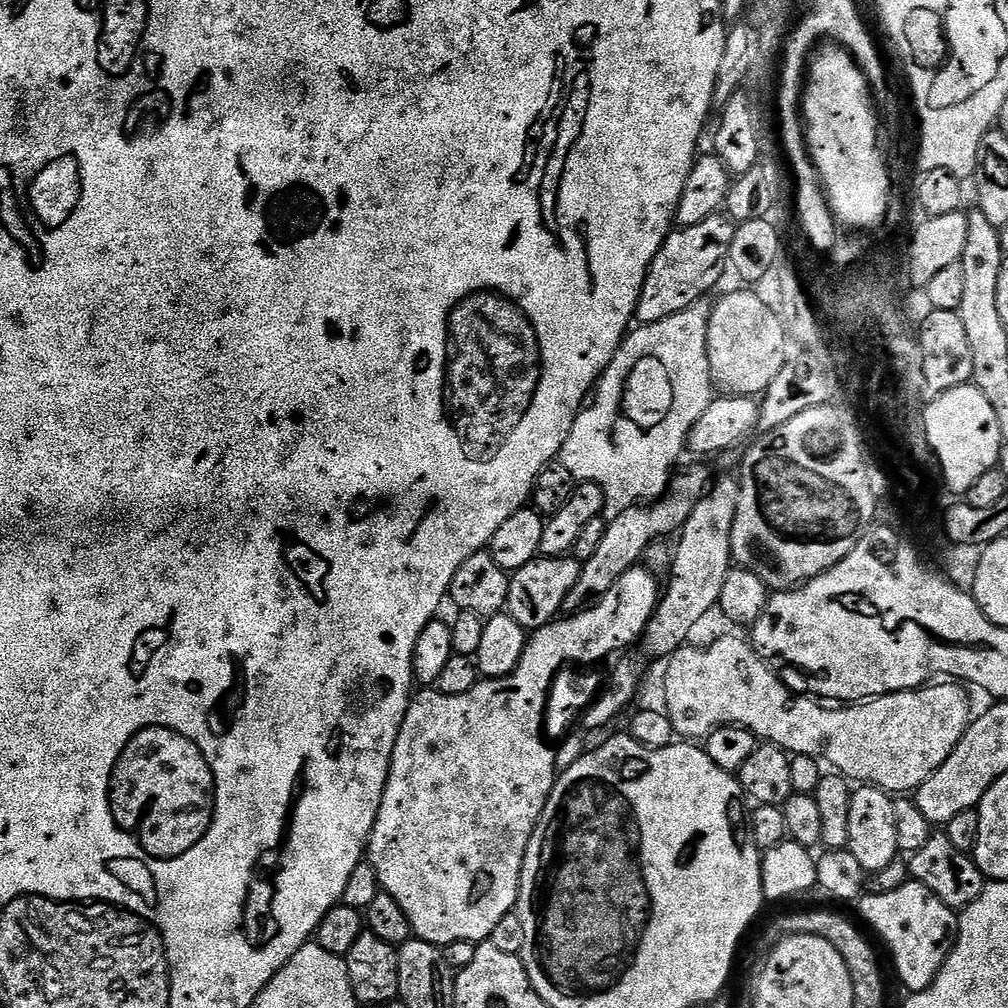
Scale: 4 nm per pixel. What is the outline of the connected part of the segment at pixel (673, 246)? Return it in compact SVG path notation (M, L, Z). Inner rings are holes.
M717 214L698 222L698 226L677 227L662 242L650 270L642 294L638 298L635 319L640 324L662 322L670 314L678 314L705 299L708 291L730 268L728 255L734 242L737 221L727 214Z

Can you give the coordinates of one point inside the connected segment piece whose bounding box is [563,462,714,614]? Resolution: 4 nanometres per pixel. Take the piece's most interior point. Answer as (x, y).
(629, 534)

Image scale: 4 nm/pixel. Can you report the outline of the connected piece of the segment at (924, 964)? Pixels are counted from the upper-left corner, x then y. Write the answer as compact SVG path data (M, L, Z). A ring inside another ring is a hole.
M909 879L890 894L863 895L858 901L864 920L884 939L892 951L892 964L909 993L926 990L942 970L946 958L956 944L960 929L957 909L946 906L938 894L934 894L917 880Z

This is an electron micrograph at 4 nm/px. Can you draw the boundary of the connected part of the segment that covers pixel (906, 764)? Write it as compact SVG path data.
M724 636L709 648L692 647L685 646L672 653L667 661L668 669L664 672L663 707L677 737L707 738L714 728L739 724L742 728L749 728L761 741L783 748L792 756L815 756L825 765L833 764L836 767L833 769L848 777L849 781L883 788L889 794L915 793L922 782L926 782L926 778L930 778L930 774L934 774L946 758L950 758L974 716L967 694L956 682L936 682L944 684L933 683L910 692L892 692L888 696L877 696L875 700L856 702L851 706L823 708L807 695L793 695L781 677L768 669L771 668L769 661L761 658L747 639Z

